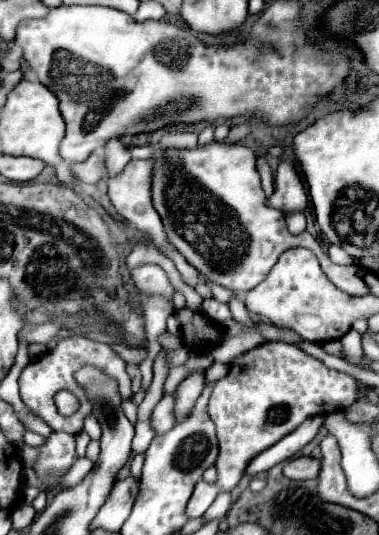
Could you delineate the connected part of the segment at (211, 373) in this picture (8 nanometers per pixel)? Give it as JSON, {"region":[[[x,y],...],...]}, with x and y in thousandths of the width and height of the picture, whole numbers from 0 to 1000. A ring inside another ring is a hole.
{"region":[[[565,677],[554,688],[544,688],[538,692],[538,714],[549,718],[549,721],[565,721],[591,699],[596,699],[596,692],[602,692],[602,684],[596,680],[580,680],[580,677]]]}

